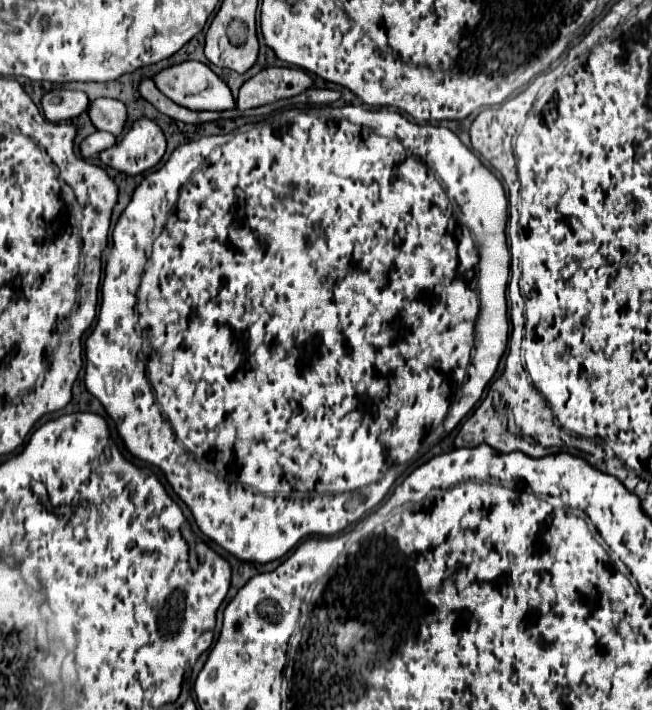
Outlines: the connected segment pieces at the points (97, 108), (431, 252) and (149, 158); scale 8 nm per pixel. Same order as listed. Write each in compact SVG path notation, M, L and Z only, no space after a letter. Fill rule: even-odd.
M101 97L89 103L87 107L89 119L95 125L95 129L99 131L109 131L113 135L119 135L123 131L125 125L125 105L117 99L109 99L109 97Z
M347 105L347 107L337 107L337 109L335 107L303 107L303 109L293 107L293 109L287 109L287 111L281 111L281 113L275 113L267 119L263 119L259 125L248 128L244 133L242 133L243 126L232 132L235 135L231 139L227 139L227 135L215 135L215 137L203 137L199 141L179 145L161 169L149 173L141 181L141 185L135 189L135 193L131 197L131 203L123 209L123 213L113 229L111 253L107 255L105 279L103 279L103 287L101 287L103 301L101 301L101 309L99 309L99 319L97 319L95 329L91 331L91 335L85 341L85 387L93 397L97 397L101 401L107 415L113 419L115 429L117 429L125 449L133 457L137 457L145 463L151 463L163 471L167 483L173 487L173 491L179 495L179 499L193 513L193 519L195 519L197 527L201 529L201 533L205 537L209 537L211 541L215 541L221 549L229 551L233 557L237 557L241 561L251 561L251 563L263 565L263 563L281 559L291 549L295 549L297 543L301 543L307 537L335 535L335 533L341 533L343 529L347 529L349 525L357 523L365 513L373 511L388 494L397 479L397 476L393 476L393 467L407 463L421 449L421 443L429 437L429 433L433 429L443 427L443 435L447 435L445 431L449 431L449 429L453 431L459 425L459 421L475 407L475 403L481 399L485 387L489 385L489 381L497 373L499 361L501 361L508 345L509 318L506 291L511 253L509 253L507 241L505 241L507 199L505 199L503 185L447 127L417 125L417 123L411 123L403 115L389 111L389 109L375 109L375 111L369 109L367 111L363 107ZM139 263L145 263L145 271L141 275L141 283L139 283L139 291L137 291L139 277L133 275L133 267L135 267L135 271L139 271ZM471 281L477 283L479 293L471 289ZM135 319L139 321L141 347L149 349L147 353L143 351L143 361L139 359ZM343 493L349 495L347 505L343 505Z
M147 117L133 121L119 143L97 155L101 165L115 171L137 175L155 167L165 155L165 135L157 123Z

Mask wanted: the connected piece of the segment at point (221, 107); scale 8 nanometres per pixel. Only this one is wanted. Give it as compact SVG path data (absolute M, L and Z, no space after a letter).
M185 61L179 65L165 67L153 77L153 81L163 95L193 111L225 111L235 107L229 87L205 63L199 63L199 61Z

